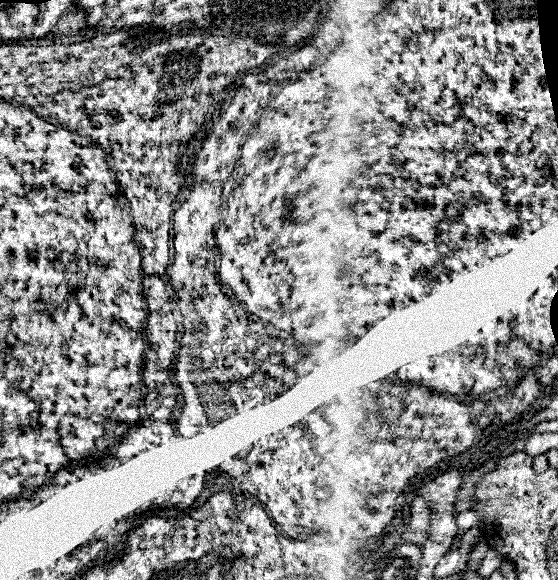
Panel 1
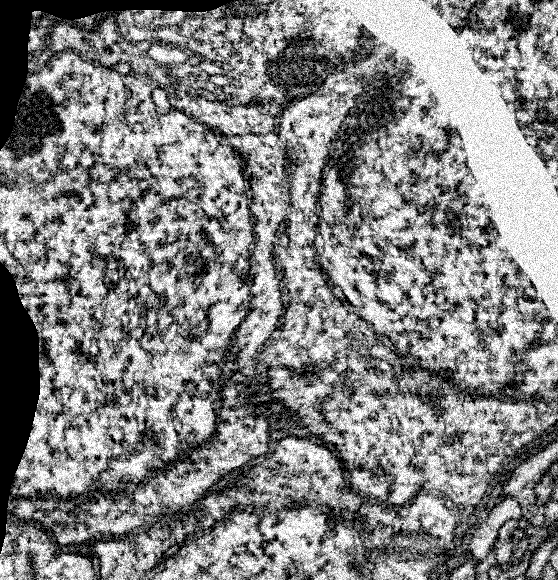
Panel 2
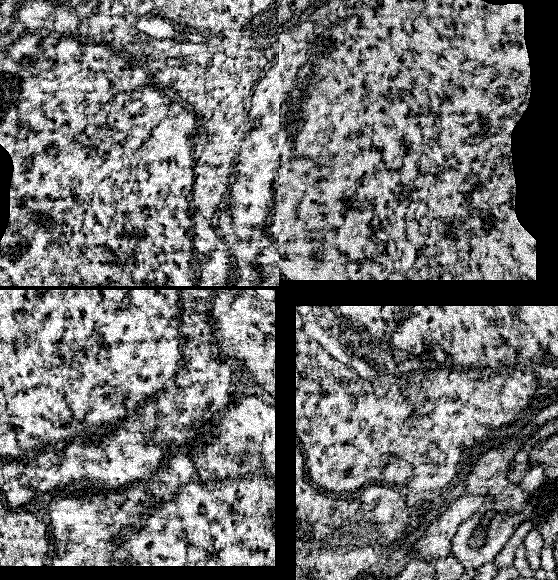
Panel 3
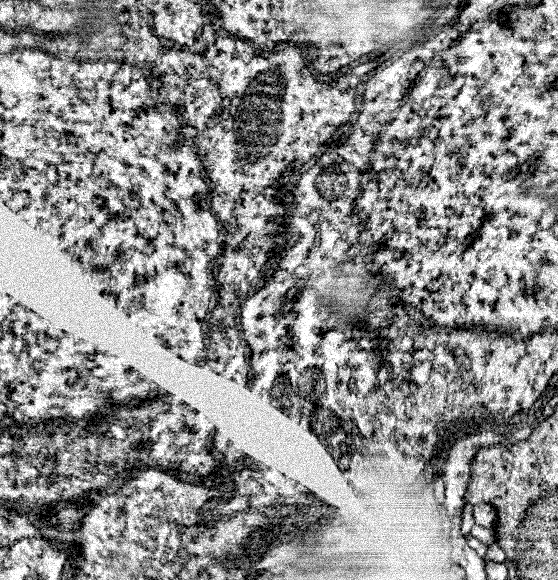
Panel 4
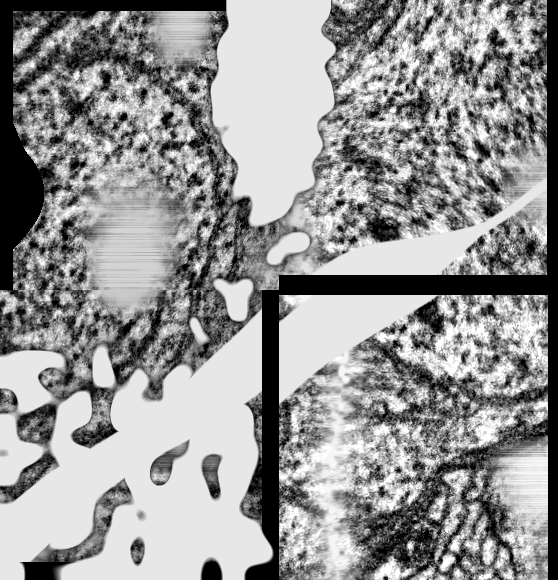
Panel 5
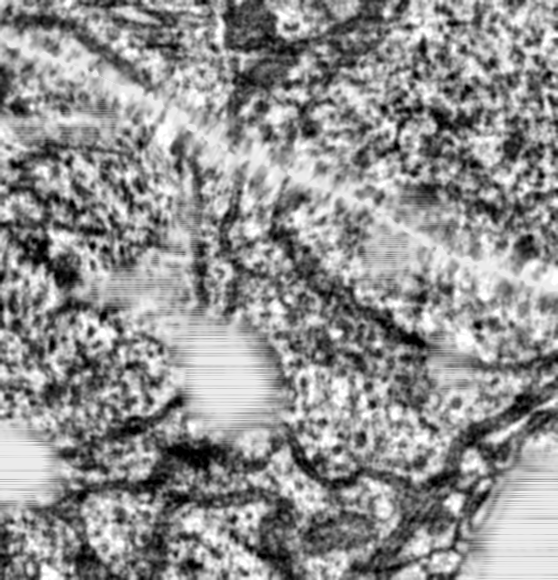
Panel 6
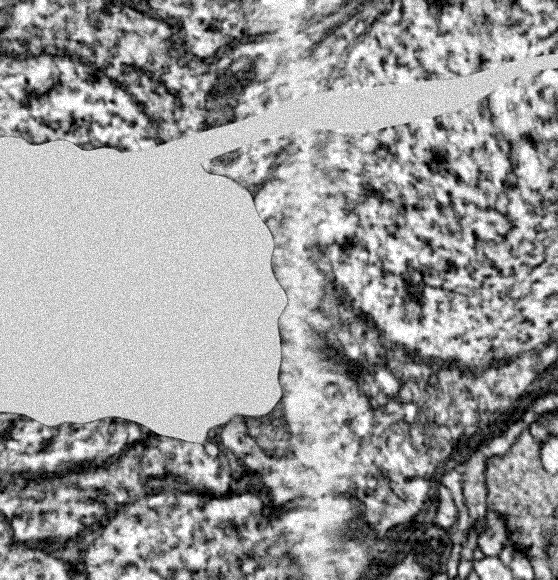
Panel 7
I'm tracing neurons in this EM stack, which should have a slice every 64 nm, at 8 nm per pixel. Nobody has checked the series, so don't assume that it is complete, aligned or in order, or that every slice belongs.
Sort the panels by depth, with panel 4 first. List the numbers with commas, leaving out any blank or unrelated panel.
4, 7, 5, 1, 6, 3, 2

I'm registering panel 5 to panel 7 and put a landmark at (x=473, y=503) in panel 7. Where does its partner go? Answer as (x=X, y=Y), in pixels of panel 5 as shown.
(x=461, y=500)

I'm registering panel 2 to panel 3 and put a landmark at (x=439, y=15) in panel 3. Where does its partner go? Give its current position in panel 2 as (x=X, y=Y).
(x=538, y=34)

